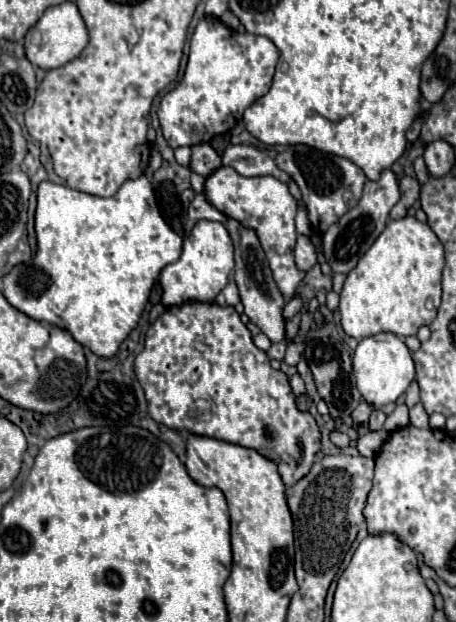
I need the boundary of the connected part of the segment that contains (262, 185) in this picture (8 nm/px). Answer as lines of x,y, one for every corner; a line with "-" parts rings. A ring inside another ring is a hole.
219,167
205,179
205,197
207,201
221,211
223,215
243,223
243,227
253,229
259,235
261,247
267,255
269,267
273,271
273,279
279,285
279,291
291,299
303,281
305,273
295,269
293,261
293,247
297,239
295,231
295,213
297,213
297,199
289,193
289,187
267,175
267,177
243,177
231,167

